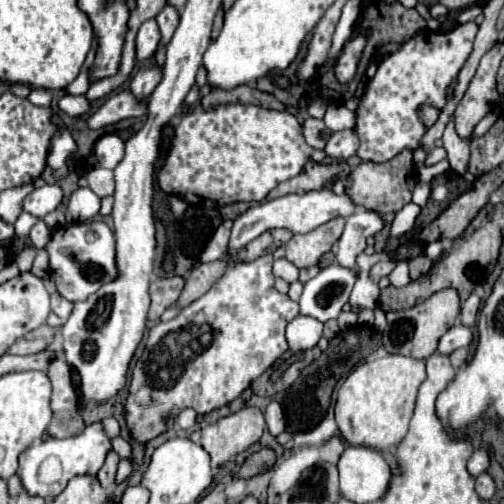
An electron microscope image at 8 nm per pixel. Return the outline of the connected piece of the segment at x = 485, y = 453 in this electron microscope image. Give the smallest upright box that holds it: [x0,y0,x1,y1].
[468,445,492,477]

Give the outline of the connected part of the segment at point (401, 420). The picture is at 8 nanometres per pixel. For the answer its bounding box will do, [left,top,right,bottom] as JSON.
[336,355,426,451]

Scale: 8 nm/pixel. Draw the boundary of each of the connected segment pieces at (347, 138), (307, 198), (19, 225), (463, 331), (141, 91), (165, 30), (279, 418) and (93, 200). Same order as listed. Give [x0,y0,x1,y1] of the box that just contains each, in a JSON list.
[[324,129,358,159],[228,189,354,253],[14,211,40,237],[438,323,474,355],[130,63,162,101],[156,5,180,49],[264,401,286,437],[66,187,100,221]]

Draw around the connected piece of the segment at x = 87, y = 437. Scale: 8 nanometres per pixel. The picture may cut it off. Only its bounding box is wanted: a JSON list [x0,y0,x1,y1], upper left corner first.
[20,423,110,501]

